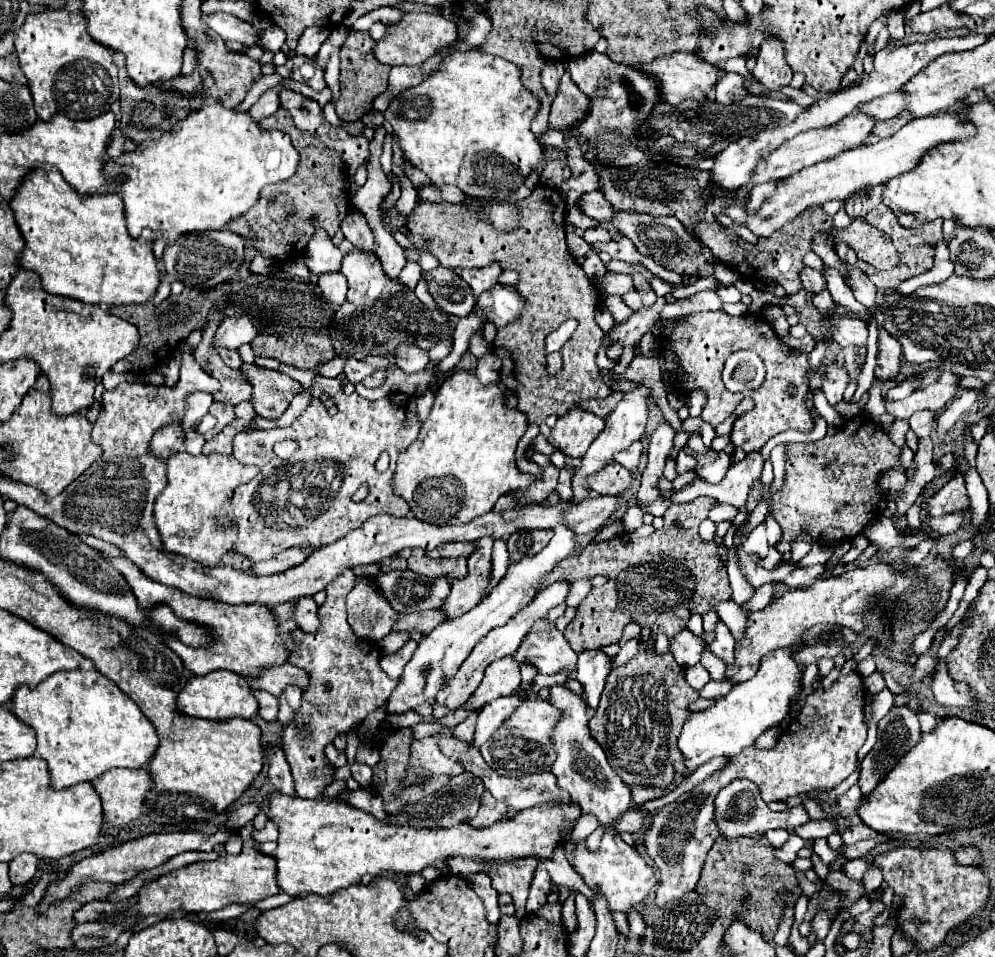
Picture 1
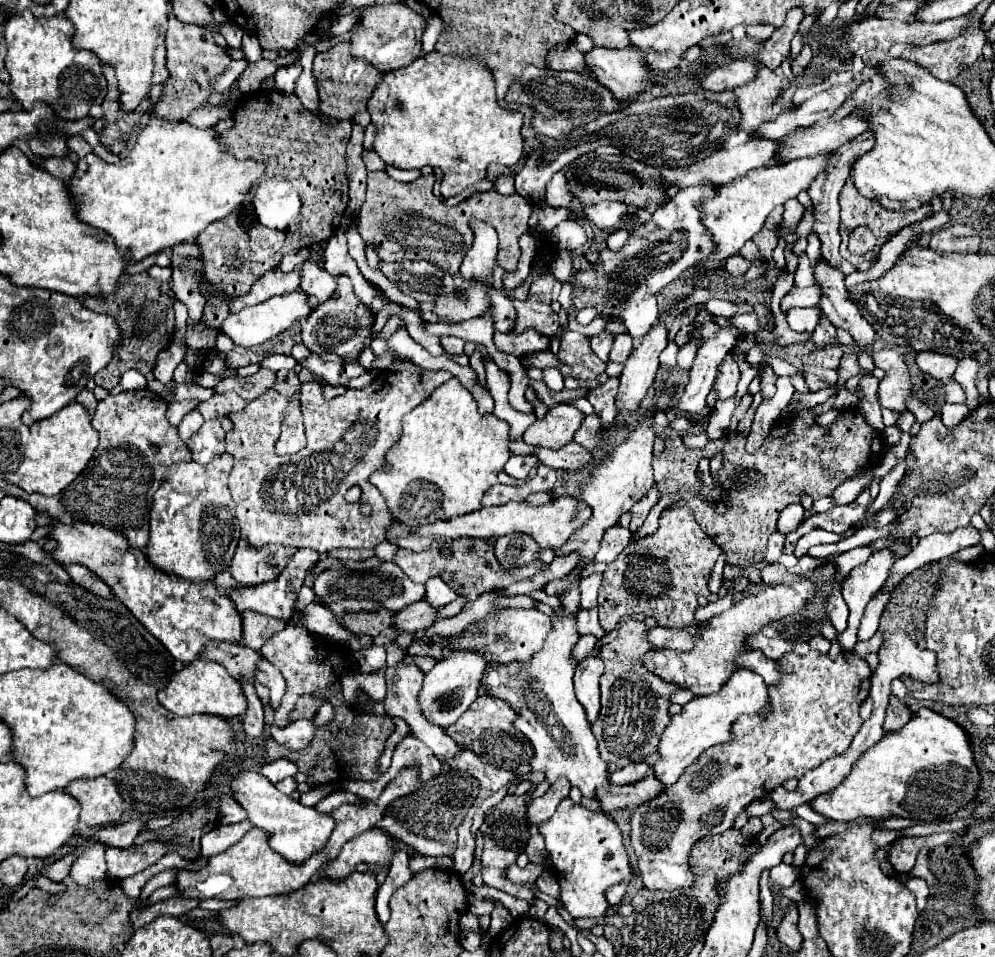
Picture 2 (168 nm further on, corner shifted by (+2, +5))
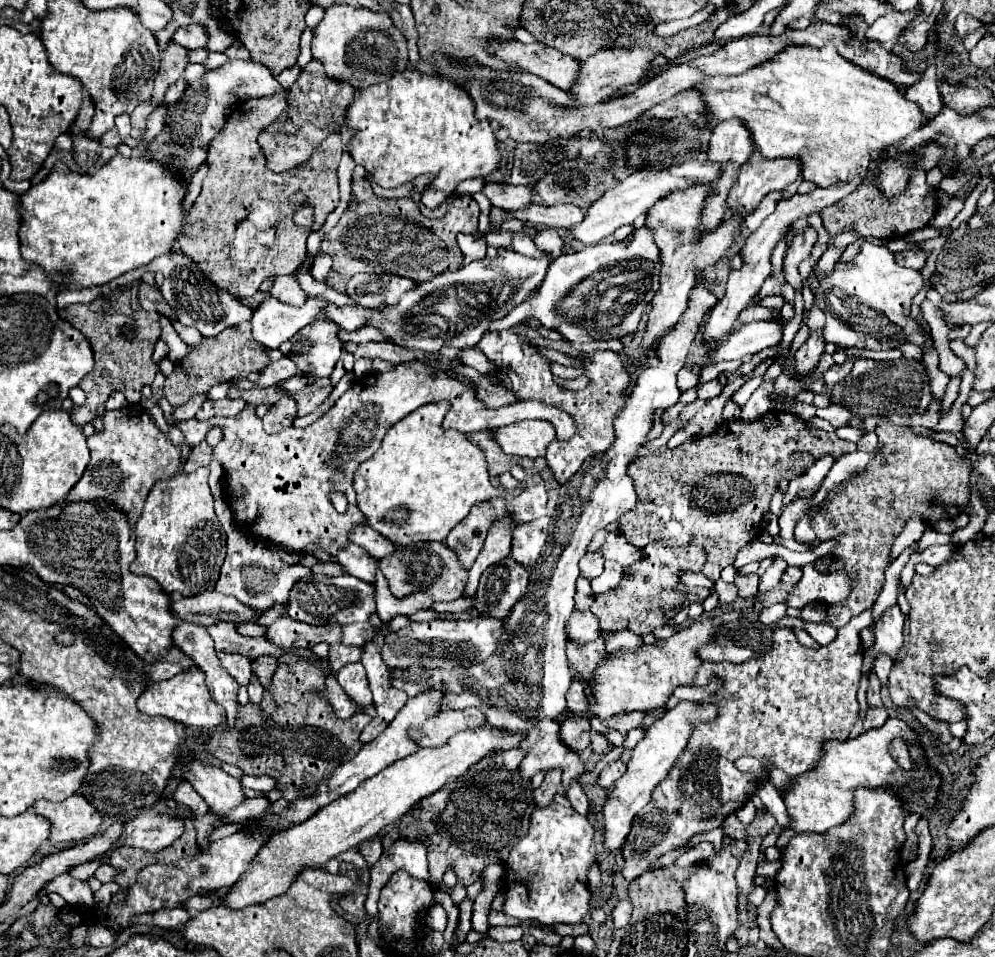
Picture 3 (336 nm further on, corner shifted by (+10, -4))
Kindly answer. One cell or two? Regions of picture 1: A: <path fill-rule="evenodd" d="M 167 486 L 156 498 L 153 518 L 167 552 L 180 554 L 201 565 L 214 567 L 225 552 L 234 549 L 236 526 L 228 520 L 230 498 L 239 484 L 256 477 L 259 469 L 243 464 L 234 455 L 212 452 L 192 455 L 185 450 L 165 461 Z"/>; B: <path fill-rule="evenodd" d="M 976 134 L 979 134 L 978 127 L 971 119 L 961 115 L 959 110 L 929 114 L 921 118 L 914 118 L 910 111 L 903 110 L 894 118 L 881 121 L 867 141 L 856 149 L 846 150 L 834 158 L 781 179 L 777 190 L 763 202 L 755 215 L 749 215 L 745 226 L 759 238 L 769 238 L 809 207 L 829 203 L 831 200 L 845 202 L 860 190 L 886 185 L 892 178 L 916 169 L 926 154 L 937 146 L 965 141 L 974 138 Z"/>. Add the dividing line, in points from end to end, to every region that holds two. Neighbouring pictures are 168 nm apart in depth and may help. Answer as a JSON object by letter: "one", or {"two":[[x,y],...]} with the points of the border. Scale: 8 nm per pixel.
{"A":"one","B":{"two":[[913,118],[893,134],[863,145]]}}

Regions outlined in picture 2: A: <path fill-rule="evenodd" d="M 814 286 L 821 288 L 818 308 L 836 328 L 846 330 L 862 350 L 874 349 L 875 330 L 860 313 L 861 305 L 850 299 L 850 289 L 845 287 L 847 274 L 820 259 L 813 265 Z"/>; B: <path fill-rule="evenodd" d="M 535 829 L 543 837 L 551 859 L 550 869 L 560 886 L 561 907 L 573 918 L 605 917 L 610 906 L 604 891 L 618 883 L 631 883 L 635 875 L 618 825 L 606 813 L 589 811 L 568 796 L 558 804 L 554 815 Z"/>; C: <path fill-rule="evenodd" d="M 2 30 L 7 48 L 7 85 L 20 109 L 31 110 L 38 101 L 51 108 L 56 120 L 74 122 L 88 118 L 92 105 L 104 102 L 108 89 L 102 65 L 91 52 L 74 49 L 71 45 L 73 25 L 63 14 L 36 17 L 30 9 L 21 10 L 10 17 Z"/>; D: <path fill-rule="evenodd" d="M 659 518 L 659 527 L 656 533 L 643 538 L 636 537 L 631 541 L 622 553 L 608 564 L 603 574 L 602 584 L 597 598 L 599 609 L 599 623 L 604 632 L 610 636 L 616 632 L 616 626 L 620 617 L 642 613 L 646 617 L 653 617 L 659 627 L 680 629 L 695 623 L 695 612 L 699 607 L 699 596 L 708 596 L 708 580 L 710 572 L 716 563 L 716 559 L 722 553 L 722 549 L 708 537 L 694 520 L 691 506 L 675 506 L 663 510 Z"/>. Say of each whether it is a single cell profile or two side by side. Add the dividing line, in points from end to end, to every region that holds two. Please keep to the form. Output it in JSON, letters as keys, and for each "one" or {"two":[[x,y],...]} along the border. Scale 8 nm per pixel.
{"A":"one","B":"one","C":"one","D":"one"}

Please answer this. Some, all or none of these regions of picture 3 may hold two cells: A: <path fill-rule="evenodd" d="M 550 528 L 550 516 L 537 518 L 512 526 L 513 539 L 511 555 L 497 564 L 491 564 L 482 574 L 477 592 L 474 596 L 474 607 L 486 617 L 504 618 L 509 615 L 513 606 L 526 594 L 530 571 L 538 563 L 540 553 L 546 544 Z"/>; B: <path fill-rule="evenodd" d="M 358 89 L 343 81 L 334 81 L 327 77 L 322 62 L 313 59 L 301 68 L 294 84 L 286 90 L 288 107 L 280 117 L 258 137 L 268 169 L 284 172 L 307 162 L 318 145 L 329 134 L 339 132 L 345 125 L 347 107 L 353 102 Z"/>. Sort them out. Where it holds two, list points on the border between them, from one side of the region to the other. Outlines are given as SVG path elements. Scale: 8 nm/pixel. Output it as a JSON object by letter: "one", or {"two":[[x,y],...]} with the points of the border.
{"A":{"two":[[510,556],[520,564],[529,571]]},"B":"one"}

